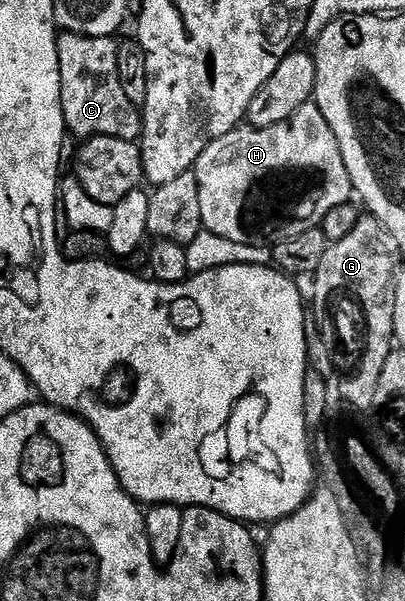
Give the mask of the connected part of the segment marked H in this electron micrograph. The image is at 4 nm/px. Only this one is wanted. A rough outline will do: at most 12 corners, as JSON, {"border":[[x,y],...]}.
{"border":[[316,102],[199,157],[206,231],[264,247],[355,192]]}

